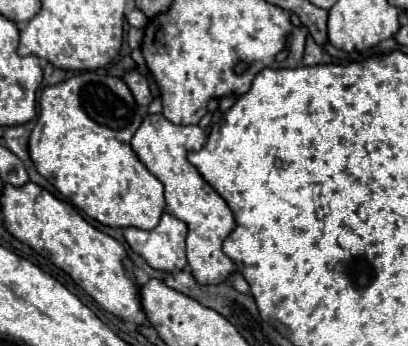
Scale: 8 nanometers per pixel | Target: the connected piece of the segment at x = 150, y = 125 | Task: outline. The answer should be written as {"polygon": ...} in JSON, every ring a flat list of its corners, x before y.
{"polygon":[[163,114,145,116,135,132,131,146,147,170,165,186,167,212,183,220,189,228,187,234,187,262,197,282,225,282,237,270,235,262,225,256,223,240,235,230,235,218,227,202,201,178,197,168,187,160,191,150,201,150,207,142,199,126,177,126]]}

